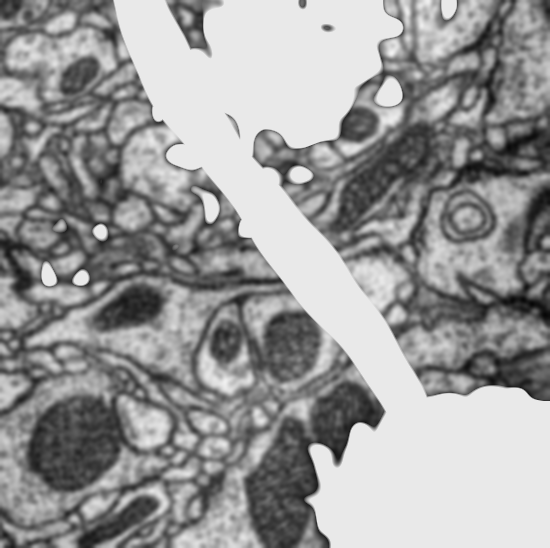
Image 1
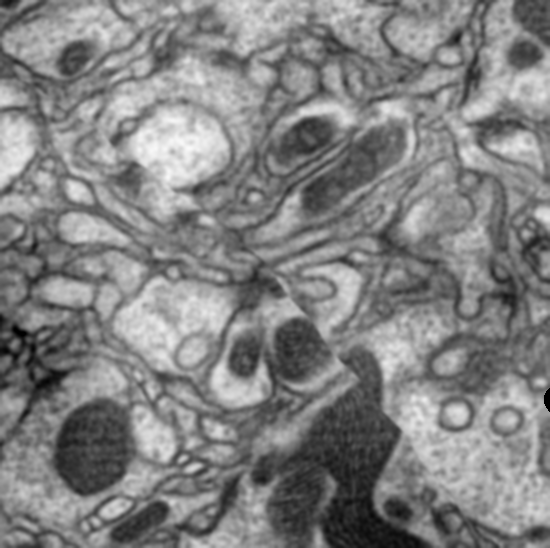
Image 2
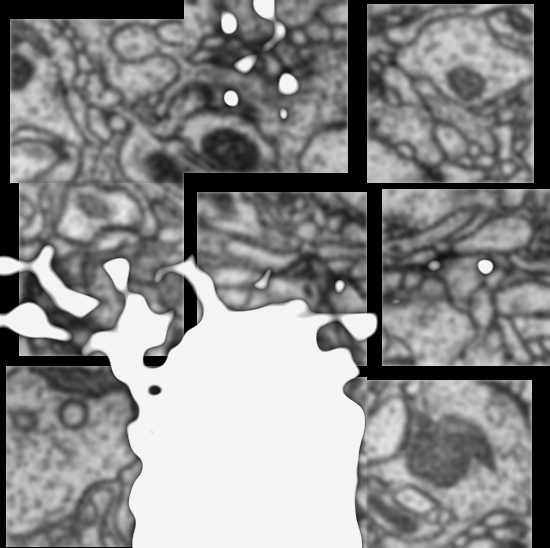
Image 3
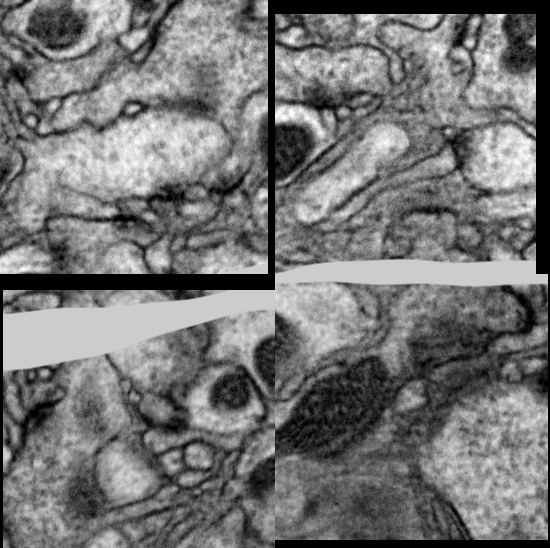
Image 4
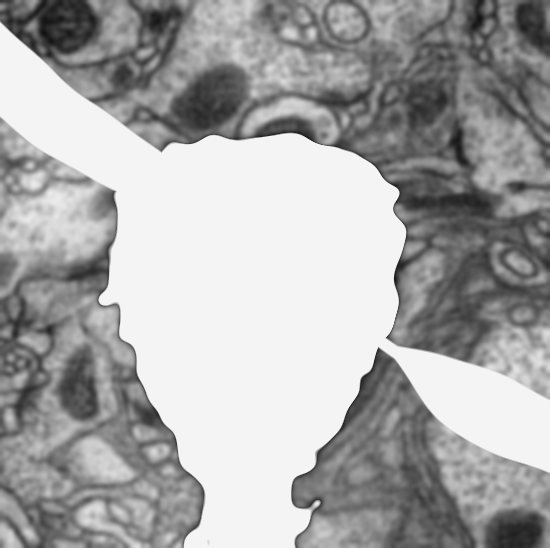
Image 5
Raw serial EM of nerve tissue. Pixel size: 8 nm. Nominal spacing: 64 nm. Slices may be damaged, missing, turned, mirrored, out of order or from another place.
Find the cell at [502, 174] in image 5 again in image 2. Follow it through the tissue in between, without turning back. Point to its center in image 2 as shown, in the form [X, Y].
[514, 142]

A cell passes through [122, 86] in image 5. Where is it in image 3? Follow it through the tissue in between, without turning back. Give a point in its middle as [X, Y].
[476, 128]

